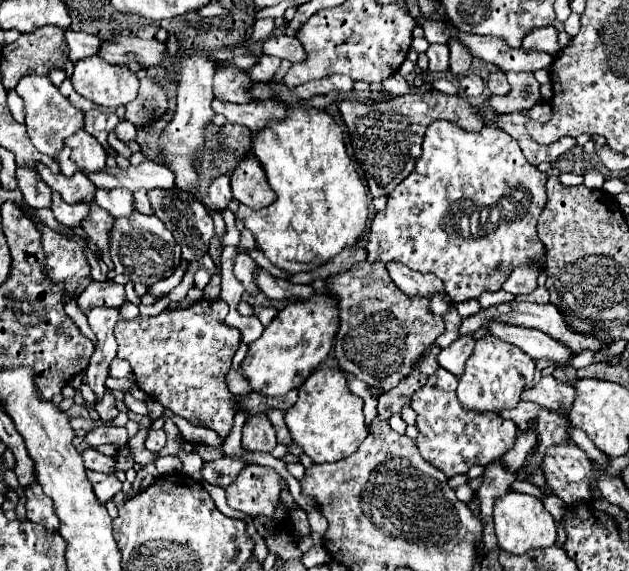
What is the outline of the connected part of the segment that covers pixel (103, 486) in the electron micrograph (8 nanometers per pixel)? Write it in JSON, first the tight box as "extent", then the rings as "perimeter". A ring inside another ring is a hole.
{"extent":[87,471,121,505],"perimeter":[[[87,471],[87,479],[93,485],[93,493],[95,497],[105,505],[115,493],[121,491],[121,481],[115,475],[107,475],[107,473],[97,473],[97,471]]]}

